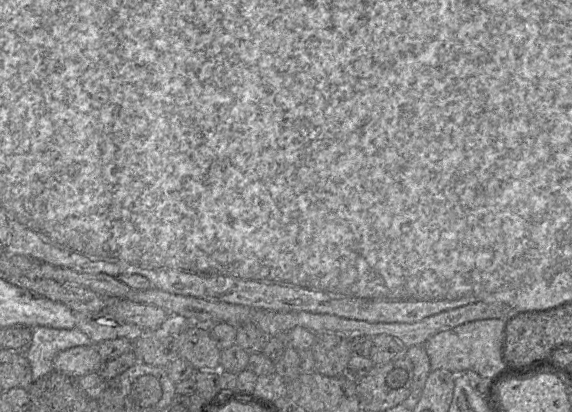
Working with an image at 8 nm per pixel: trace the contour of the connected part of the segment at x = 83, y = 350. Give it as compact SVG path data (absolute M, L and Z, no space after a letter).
M95 344L76 346L57 354L53 369L69 377L77 378L86 374L99 372L105 361Z

